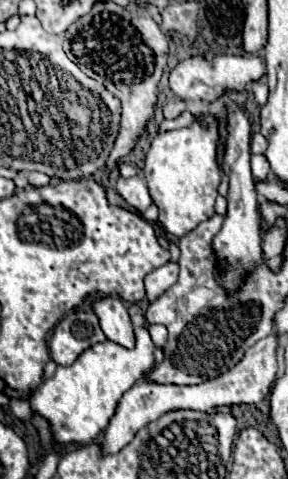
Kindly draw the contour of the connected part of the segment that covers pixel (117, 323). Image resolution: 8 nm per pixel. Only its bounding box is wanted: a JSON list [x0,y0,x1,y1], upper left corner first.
[91,297,135,347]

